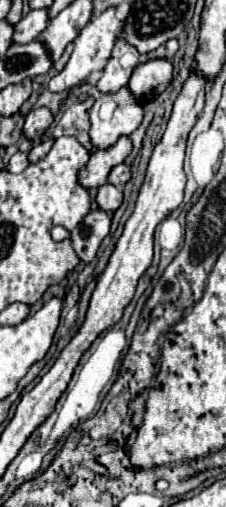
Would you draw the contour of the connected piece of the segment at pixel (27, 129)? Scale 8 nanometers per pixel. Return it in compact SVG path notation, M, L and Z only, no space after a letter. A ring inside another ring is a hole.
M39 107L39 109L31 109L31 113L25 117L25 127L23 127L23 135L33 143L41 143L45 131L49 129L49 125L53 123L53 115L49 109Z

